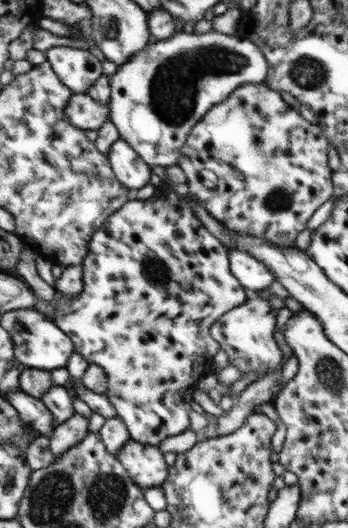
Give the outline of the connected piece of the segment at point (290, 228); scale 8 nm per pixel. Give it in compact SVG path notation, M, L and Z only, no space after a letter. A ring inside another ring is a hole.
M244 84L232 100L216 104L204 120L199 120L188 148L184 148L184 162L177 164L186 174L188 192L208 214L228 230L250 234L273 245L294 246L298 234L308 226L308 220L332 197L332 180L328 160L328 140L318 122L310 124L292 106L288 106L278 91L264 84Z

